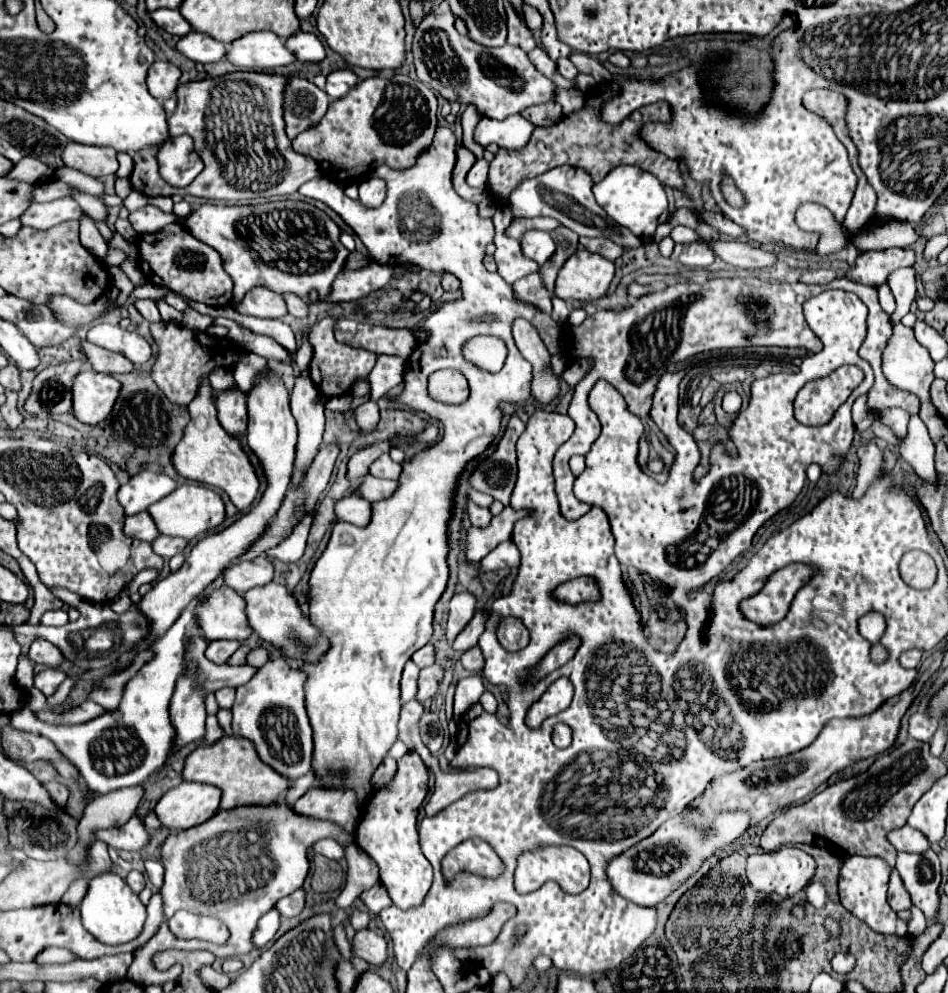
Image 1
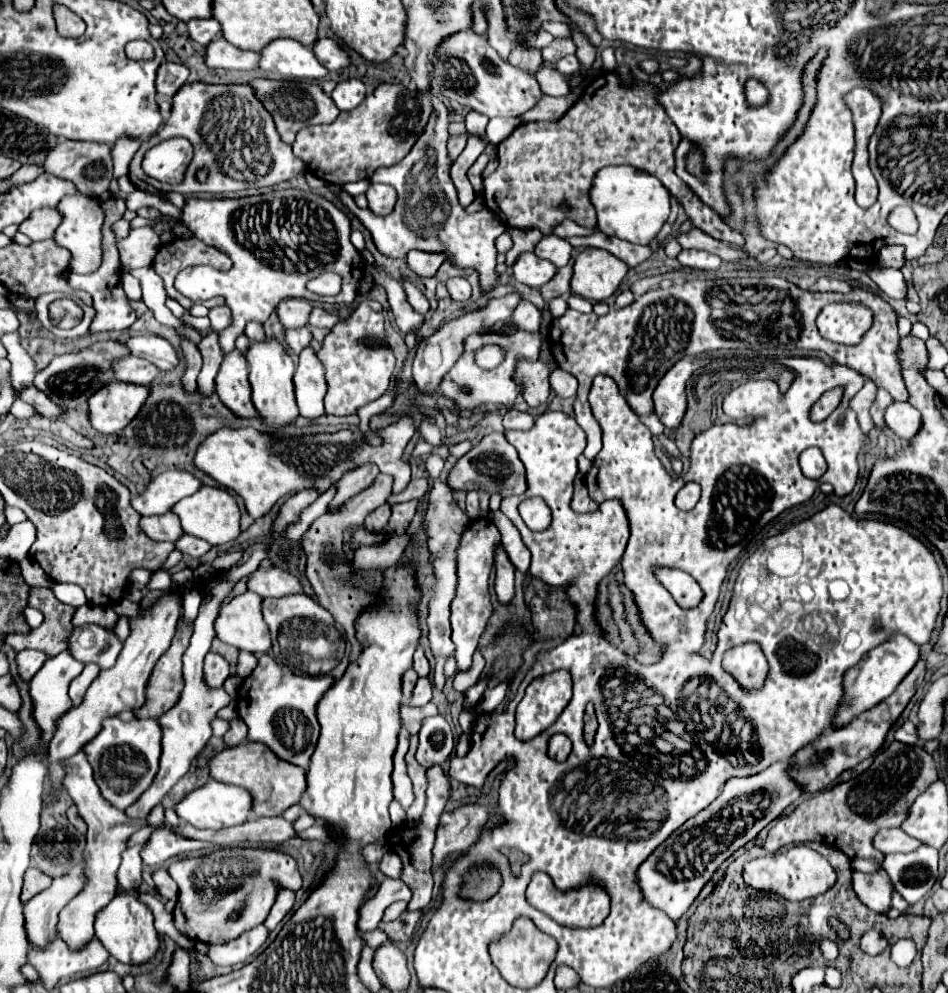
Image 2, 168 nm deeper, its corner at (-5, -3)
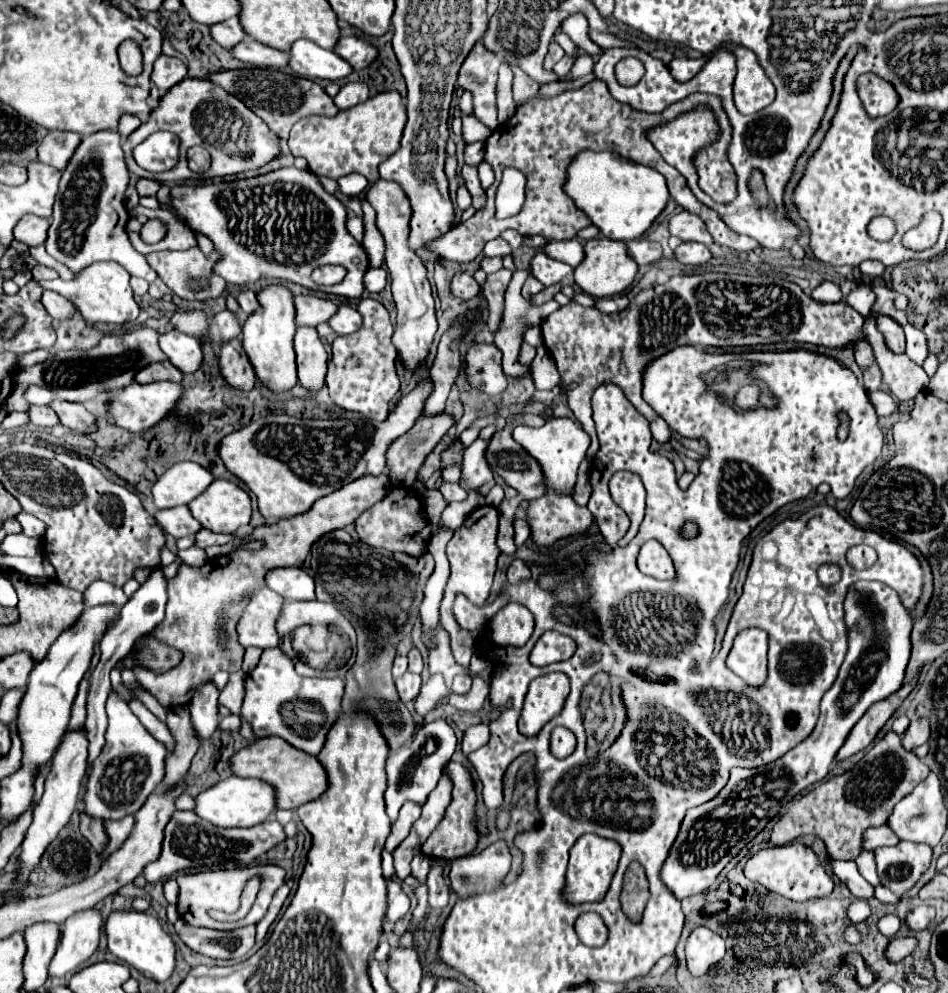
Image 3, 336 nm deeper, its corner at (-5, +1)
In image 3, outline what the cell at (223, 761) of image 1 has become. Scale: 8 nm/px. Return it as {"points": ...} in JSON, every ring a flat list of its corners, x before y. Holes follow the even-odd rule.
{"points":[[278,736,258,738,250,742,240,752,236,752,236,756,232,756,230,768,232,768,232,774,240,778,260,778,272,784,272,788,276,788,276,808,294,810,318,798,326,790,326,772,316,760,316,756,310,756,306,752,292,748]]}

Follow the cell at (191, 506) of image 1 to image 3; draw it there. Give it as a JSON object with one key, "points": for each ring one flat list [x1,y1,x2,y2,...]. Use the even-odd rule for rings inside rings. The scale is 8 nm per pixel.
{"points":[[214,480,204,496,196,496,188,508,202,528,216,534,236,534,240,526,250,522,252,514,250,496,230,480]]}

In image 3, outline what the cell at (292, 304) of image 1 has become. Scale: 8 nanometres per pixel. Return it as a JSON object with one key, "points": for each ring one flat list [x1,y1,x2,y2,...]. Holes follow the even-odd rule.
{"points":[[342,304,336,310,336,316,332,316,332,320,328,320,328,326,336,334,352,334,362,326,362,316,356,312,356,308]]}

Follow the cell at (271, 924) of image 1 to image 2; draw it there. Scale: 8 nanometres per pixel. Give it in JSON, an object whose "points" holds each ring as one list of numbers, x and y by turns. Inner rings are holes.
{"points":[[260,924,226,944,206,944,208,946,206,956,216,966,234,966,246,962,264,944,266,938,268,938,268,930]]}

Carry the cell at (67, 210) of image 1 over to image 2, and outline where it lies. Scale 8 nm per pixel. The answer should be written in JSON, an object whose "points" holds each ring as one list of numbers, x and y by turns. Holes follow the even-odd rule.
{"points":[[46,208,46,210,32,212,32,216,28,216,18,226,18,230,26,234,32,242,38,242,38,240,52,238,52,232,58,228,58,224,60,224,60,214,54,208]]}

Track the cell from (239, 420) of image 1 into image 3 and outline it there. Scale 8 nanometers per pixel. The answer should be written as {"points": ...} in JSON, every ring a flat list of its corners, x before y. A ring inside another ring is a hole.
{"points":[[234,338,230,342,226,342,220,348,220,372,224,376,224,380,238,390,250,392,256,386,256,374,252,370,252,364,246,356,246,352,242,350,242,342,240,338]]}

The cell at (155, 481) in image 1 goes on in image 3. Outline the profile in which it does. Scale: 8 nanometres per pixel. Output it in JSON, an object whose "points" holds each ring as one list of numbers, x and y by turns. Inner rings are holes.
{"points":[[180,462,170,466,160,480,152,486,152,498,156,508,172,508,188,504,202,494,214,476,196,462]]}

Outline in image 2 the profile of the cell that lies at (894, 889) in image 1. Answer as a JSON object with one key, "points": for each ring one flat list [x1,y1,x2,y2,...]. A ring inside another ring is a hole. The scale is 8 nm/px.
{"points":[[852,870,852,890,874,912,886,912,890,908,892,884,884,870,876,874,862,874]]}

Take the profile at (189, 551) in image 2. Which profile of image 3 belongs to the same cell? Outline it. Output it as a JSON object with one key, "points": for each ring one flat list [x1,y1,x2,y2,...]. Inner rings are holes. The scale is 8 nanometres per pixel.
{"points":[[200,530,196,532,196,546,198,548,208,548,208,546,214,546,214,544,228,544,228,542,234,542,236,536,230,536,230,534,216,534,216,532,210,532,210,530]]}

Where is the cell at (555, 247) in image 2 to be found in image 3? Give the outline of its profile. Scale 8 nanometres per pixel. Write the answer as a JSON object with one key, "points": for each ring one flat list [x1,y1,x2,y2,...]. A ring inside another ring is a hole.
{"points":[[562,240,562,242,548,242,544,248,542,248,544,254,548,254,550,258,554,260,560,260,572,268,576,268,582,258,584,258,584,248,578,240]]}

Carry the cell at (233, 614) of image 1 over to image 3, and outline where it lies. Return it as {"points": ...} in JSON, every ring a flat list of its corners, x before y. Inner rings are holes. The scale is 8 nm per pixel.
{"points":[[262,588,260,592,252,594,252,600,244,608,244,612,236,624,238,640,244,648,278,646,278,632,276,632,274,624,276,624,282,602,284,602,284,598,268,588]]}

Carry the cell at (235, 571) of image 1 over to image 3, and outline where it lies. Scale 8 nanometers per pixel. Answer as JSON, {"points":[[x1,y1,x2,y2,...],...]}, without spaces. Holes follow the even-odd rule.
{"points":[[296,566,288,568,272,568,268,576,264,576,268,588,278,592,284,600,314,600,314,580,312,576]]}

